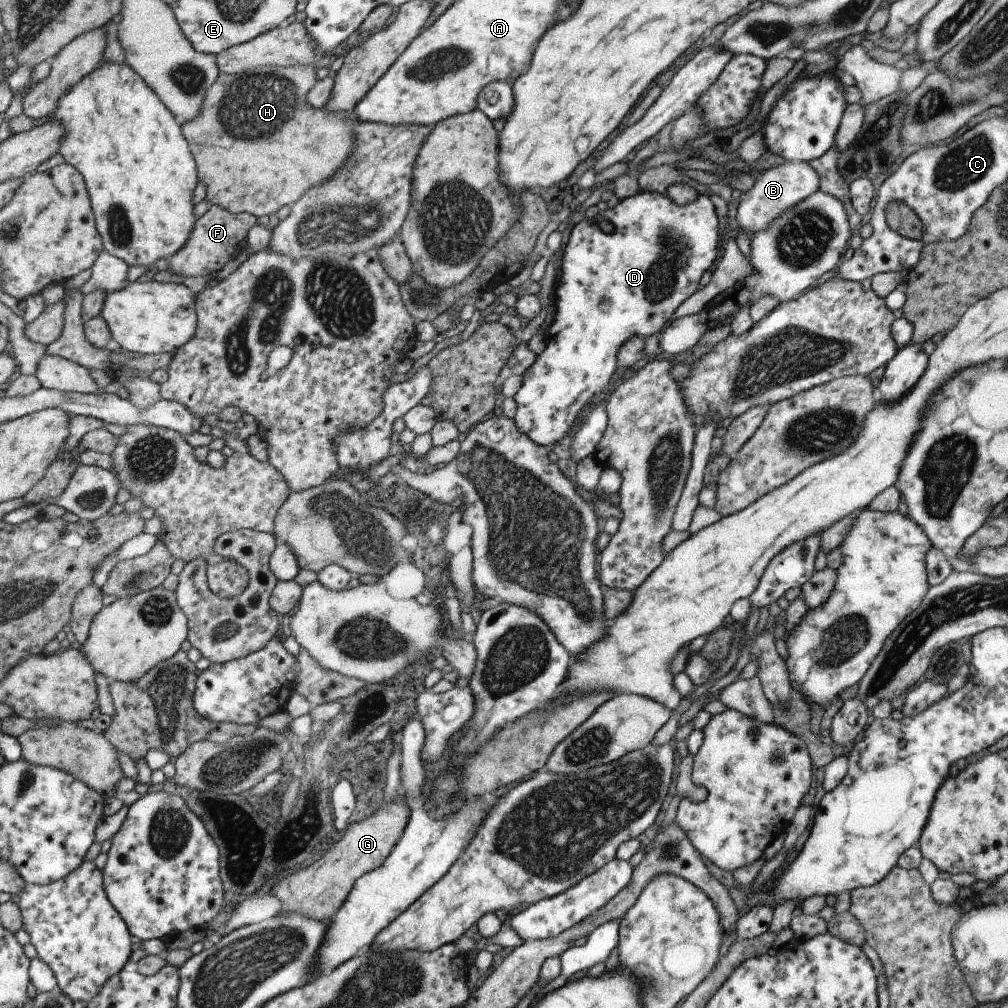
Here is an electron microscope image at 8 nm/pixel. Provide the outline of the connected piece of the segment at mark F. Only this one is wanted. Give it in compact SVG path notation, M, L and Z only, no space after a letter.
M211 205L209 210L195 220L195 226L187 242L169 257L167 270L177 276L174 282L183 282L186 277L214 276L221 267L244 246L247 230L255 226L257 217L248 213L232 214L225 208Z

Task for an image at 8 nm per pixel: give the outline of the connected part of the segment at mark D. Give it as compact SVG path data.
M638 191L637 194L633 194L633 196L619 200L613 208L605 209L602 207L598 215L601 216L601 218L605 218L605 220L613 226L613 232L606 234L605 232L597 230L593 219L582 219L572 226L572 232L569 232L567 244L563 246L561 274L559 274L559 277L555 278L553 282L555 312L553 312L553 321L549 324L547 333L544 333L542 336L545 349L541 354L536 356L533 364L522 373L523 382L521 382L519 390L515 392L515 396L512 397L516 405L515 416L513 416L512 419L514 426L519 430L519 433L527 436L527 438L531 438L535 444L539 444L539 446L543 447L553 446L555 442L559 442L561 439L566 440L567 437L565 433L569 428L575 426L575 421L579 418L581 408L585 408L587 403L590 403L589 400L591 400L595 394L599 394L599 392L609 384L609 380L615 377L615 374L618 372L615 354L617 354L617 348L619 348L625 340L629 340L629 338L633 338L633 336L643 339L651 334L657 336L661 328L664 328L671 322L671 316L673 316L675 309L681 302L697 291L699 280L701 276L703 276L703 273L713 264L719 246L717 245L717 215L715 214L715 208L711 200L709 200L705 194L697 194L697 198L695 198L693 202L687 202L687 204L683 204L683 206L677 206L677 204L673 204L673 202L667 198L667 194Z

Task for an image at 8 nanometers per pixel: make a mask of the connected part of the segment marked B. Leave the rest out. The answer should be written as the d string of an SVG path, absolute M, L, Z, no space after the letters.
M786 161L775 167L768 168L754 176L753 185L741 193L737 214L736 228L732 236L737 236L739 230L749 233L750 240L761 230L765 230L781 212L805 200L807 196L819 191L819 178L815 170L805 161Z

